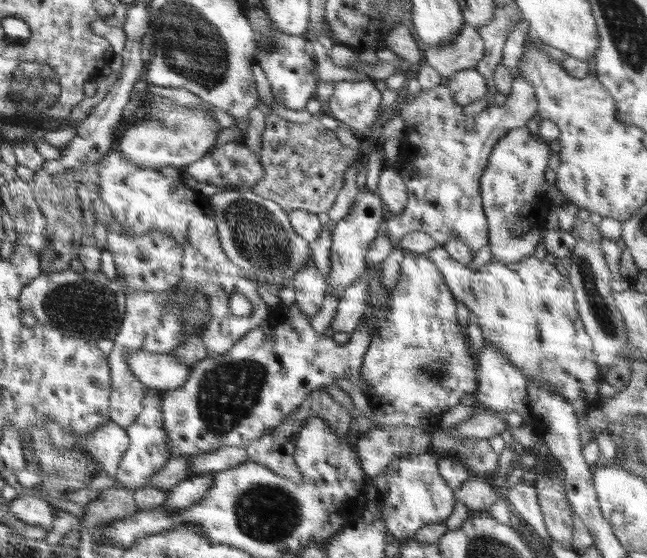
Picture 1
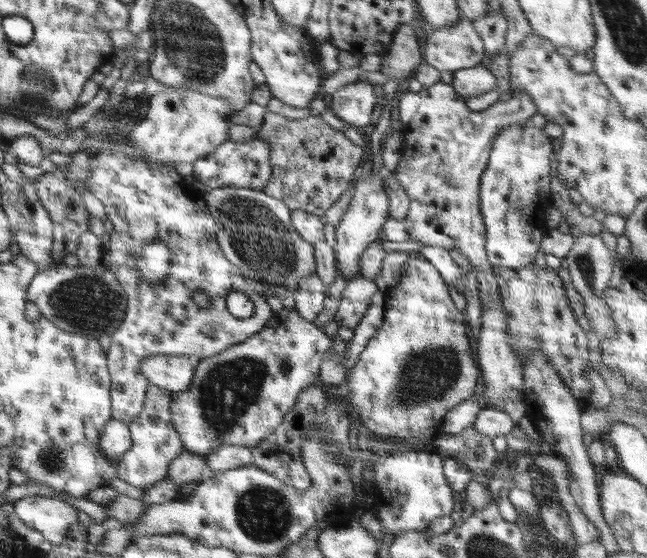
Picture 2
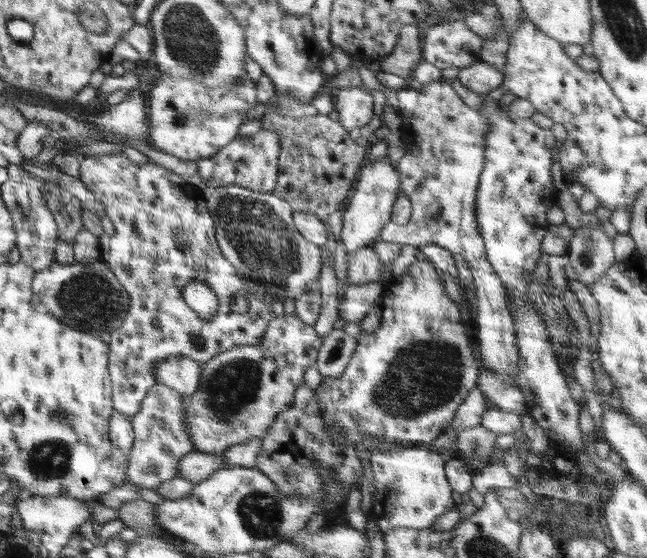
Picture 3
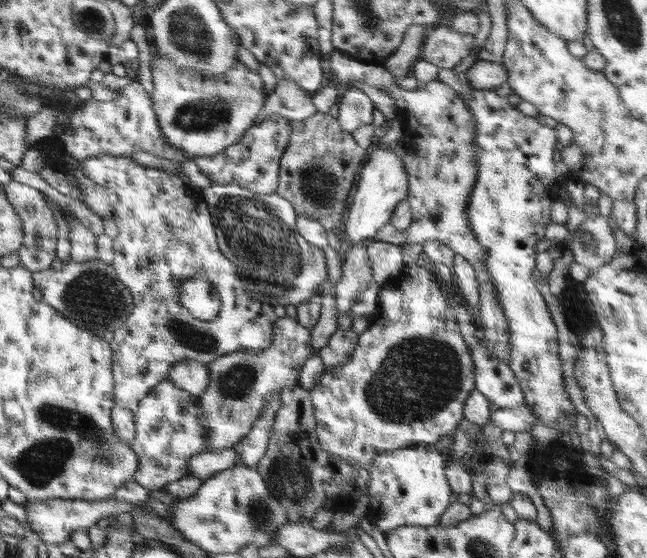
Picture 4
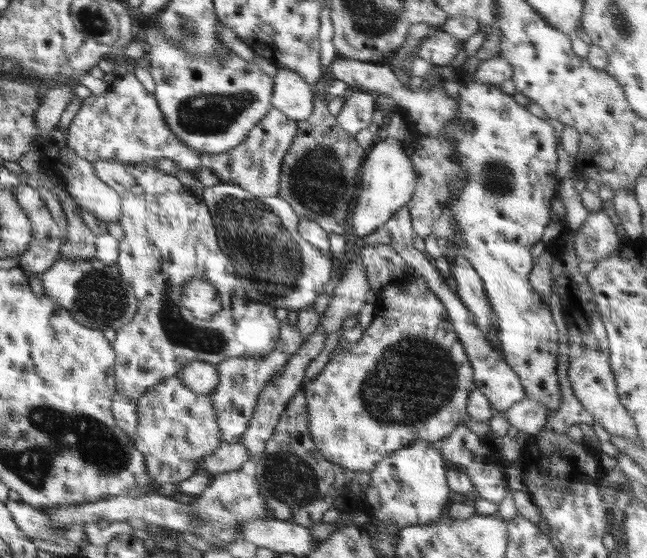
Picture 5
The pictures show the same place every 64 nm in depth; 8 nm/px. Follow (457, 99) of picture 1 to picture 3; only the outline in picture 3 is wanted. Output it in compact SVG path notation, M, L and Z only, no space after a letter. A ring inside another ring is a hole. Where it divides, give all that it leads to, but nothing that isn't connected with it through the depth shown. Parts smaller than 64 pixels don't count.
M480 60L470 67L461 69L457 79L469 91L486 95L503 85L504 74L494 68L494 65Z

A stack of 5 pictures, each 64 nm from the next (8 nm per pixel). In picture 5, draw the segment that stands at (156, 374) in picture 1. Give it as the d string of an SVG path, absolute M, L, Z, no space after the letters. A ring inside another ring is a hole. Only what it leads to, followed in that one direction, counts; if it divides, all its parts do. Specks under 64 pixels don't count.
M192 360L182 366L177 377L196 394L209 395L217 385L216 364Z

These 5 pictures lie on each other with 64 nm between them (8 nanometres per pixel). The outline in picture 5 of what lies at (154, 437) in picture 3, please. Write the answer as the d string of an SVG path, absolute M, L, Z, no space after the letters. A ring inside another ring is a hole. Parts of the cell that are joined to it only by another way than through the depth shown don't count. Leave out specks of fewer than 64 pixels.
M172 375L152 386L137 400L137 429L133 438L135 449L144 457L147 476L157 482L179 483L198 472L199 460L213 454L222 444L221 430L216 424L216 413L209 395L196 394L177 375Z

